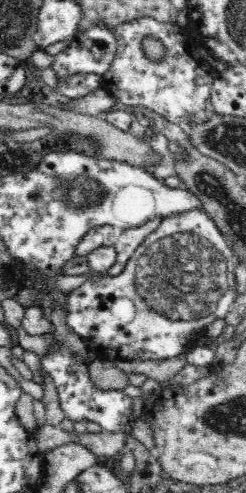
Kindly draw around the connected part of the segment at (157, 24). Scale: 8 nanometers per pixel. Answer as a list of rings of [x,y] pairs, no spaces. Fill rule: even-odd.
[[[149,16],[139,17],[137,19],[116,25],[114,28],[117,53],[111,69],[100,77],[101,87],[113,96],[122,108],[127,107],[145,107],[167,121],[175,123],[186,130],[191,125],[197,125],[206,121],[214,113],[212,101],[210,100],[211,87],[217,76],[216,72],[209,66],[203,57],[199,56],[196,47],[188,41],[188,29],[182,28],[180,24],[157,21]],[[147,37],[155,37],[166,47],[167,54],[161,62],[151,62],[141,48],[141,41]]]

